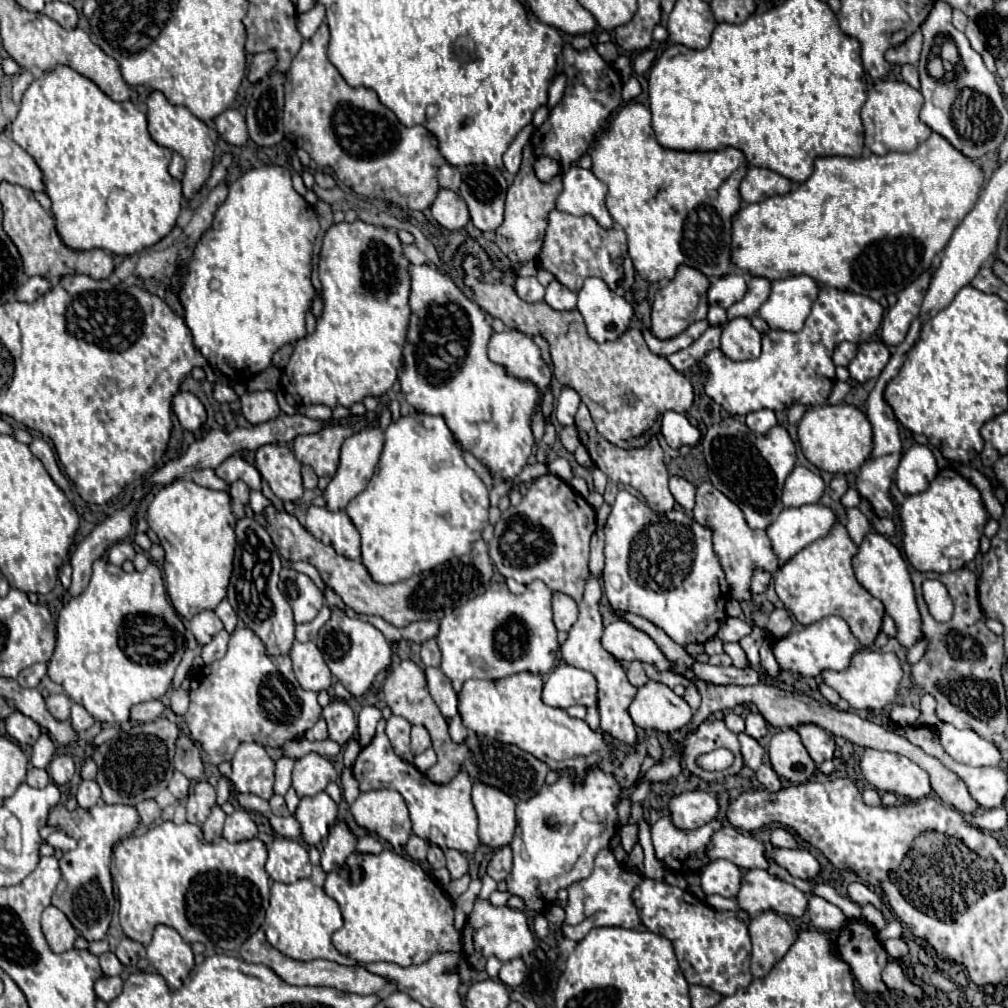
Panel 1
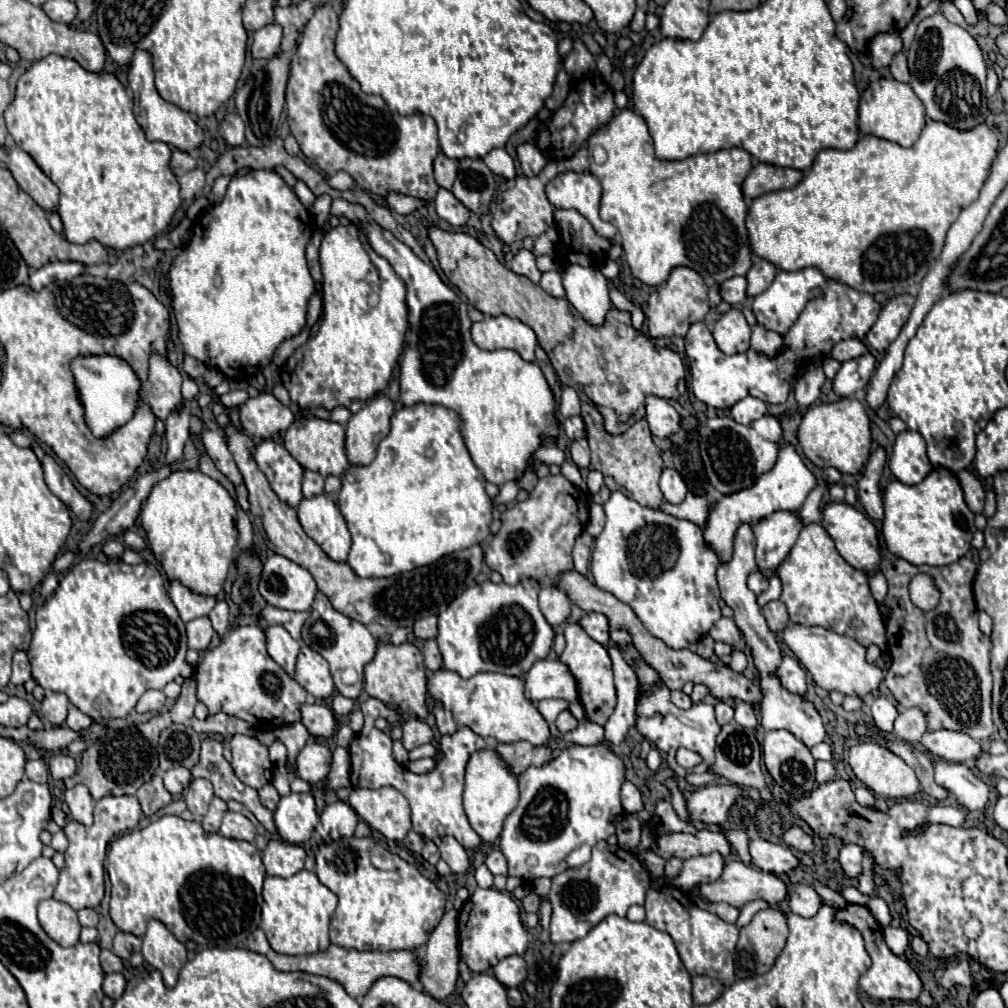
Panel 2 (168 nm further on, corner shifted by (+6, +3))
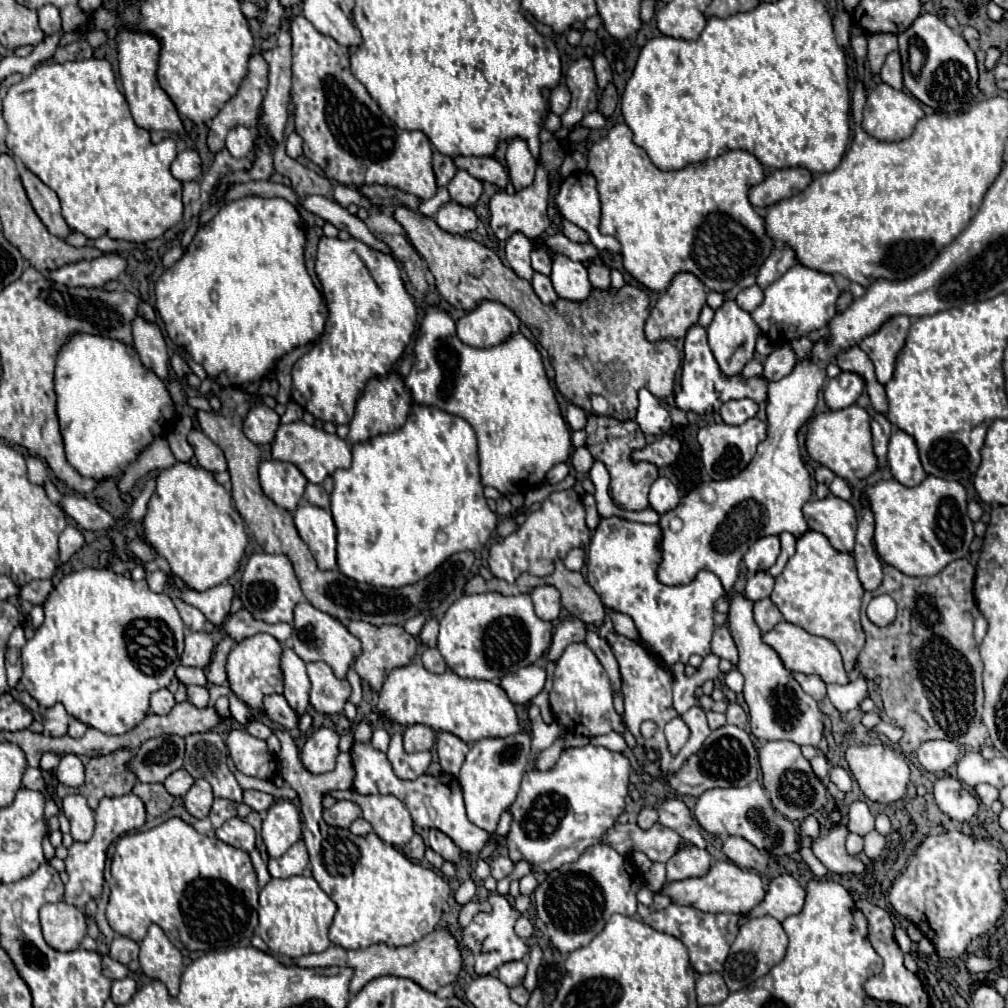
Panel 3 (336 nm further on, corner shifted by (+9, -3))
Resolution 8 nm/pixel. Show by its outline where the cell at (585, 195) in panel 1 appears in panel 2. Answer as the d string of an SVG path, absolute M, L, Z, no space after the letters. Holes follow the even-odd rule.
M562 172L546 186L546 196L554 208L578 210L592 228L606 240L614 240L616 228L598 216L602 186L590 172Z

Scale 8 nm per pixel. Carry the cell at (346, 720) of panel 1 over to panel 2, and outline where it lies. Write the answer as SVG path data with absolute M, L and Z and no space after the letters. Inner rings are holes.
M302 704L300 722L308 728L312 736L318 736L318 738L330 738L336 730L334 714L324 704Z

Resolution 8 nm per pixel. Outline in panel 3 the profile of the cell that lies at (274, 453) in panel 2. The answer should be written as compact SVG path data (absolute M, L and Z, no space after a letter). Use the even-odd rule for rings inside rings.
M263 460L259 464L259 478L263 492L279 506L293 512L305 492L307 478L291 462Z

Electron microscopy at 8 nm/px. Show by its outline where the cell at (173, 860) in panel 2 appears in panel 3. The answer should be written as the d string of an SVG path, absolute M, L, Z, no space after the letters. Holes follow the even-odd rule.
M169 818L163 824L137 834L125 834L115 844L111 858L110 896L107 904L109 926L135 942L141 942L149 924L165 930L171 942L181 942L187 950L207 952L241 946L257 928L257 874L247 852L233 848L215 836L203 836L181 818Z

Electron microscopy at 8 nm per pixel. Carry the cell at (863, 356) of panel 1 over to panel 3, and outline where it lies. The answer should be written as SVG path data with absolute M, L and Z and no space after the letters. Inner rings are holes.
M841 372L825 386L825 402L831 410L841 410L857 402L865 388L865 380L855 372Z

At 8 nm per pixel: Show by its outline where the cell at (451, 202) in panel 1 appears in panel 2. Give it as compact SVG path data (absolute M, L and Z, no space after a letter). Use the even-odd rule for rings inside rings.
M440 188L436 198L434 198L434 204L436 204L438 216L442 220L450 222L452 226L464 226L470 218L470 210L450 190Z

